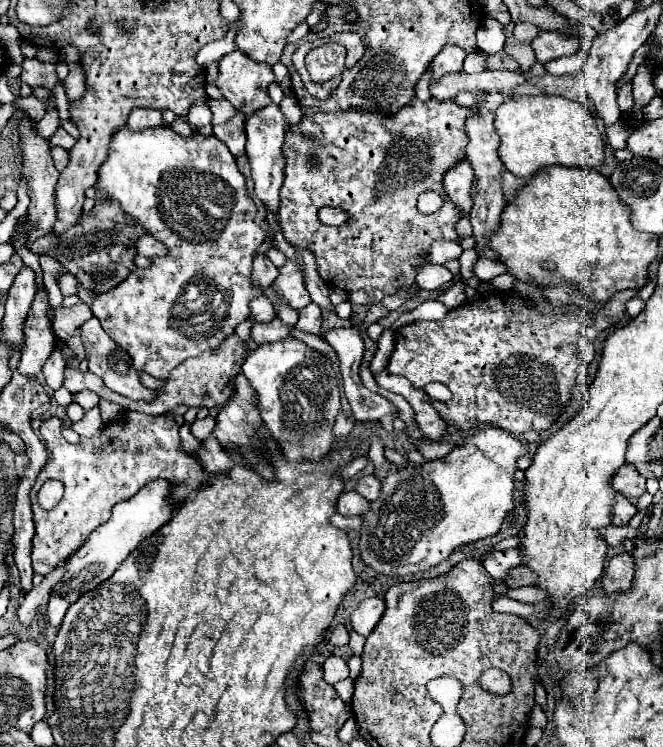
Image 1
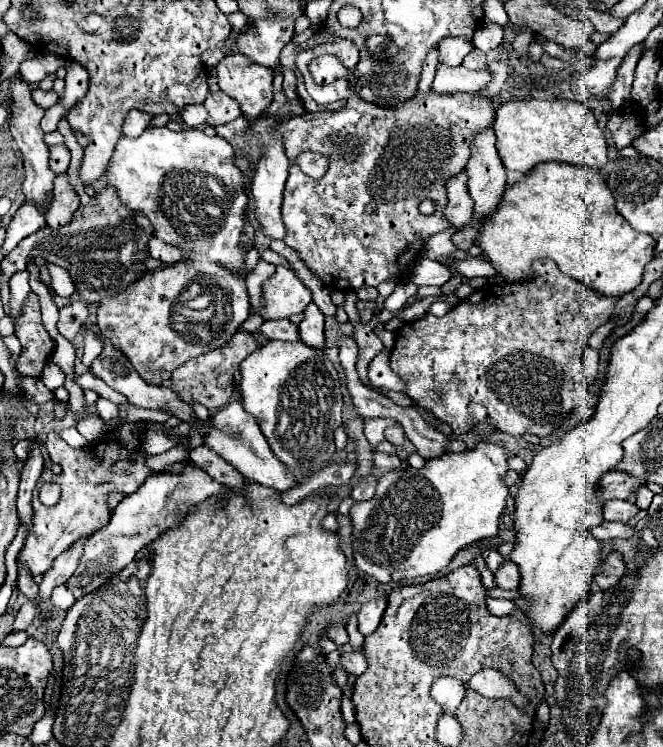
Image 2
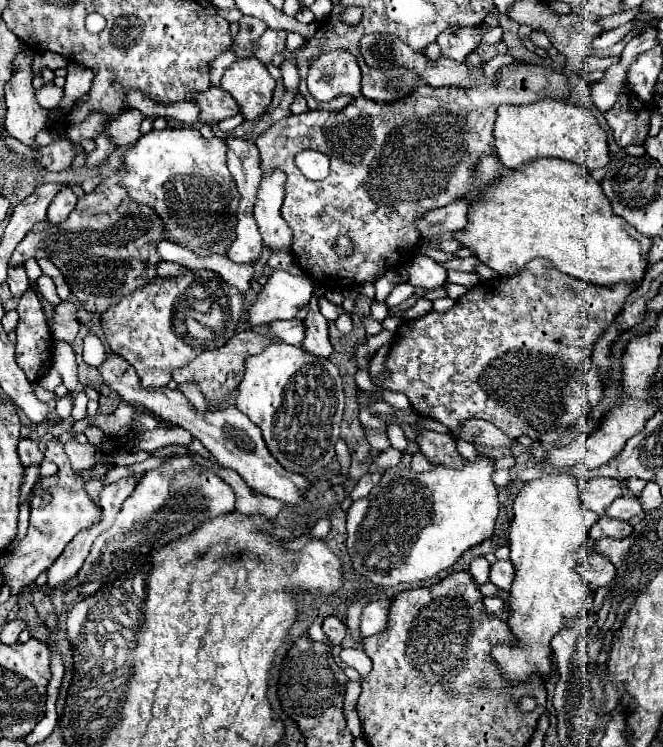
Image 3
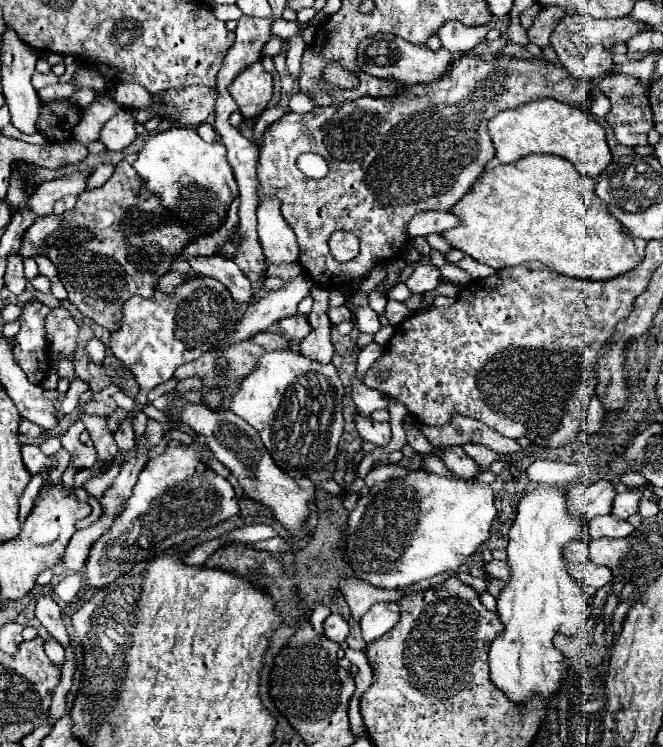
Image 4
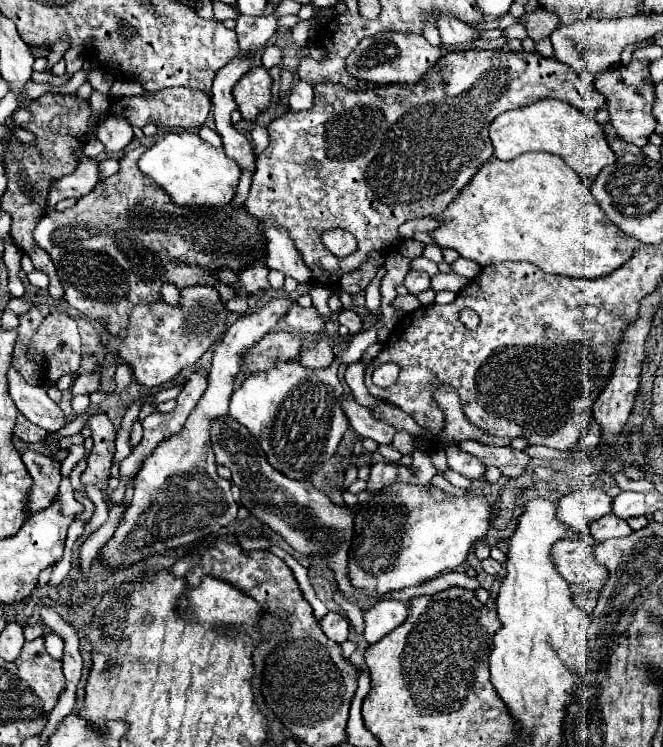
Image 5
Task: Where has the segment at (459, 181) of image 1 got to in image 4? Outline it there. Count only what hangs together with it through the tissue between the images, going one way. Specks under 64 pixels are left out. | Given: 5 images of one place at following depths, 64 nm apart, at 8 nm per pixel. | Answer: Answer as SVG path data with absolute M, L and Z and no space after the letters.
M448 210L448 212L422 212L414 216L408 222L408 232L410 236L426 236L426 234L440 234L448 228L454 228L458 224L458 218Z

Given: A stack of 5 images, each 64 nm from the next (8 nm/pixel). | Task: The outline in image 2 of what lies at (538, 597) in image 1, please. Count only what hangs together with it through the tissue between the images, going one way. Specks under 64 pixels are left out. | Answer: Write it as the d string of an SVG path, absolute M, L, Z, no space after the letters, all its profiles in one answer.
M490 588L488 590L488 596L492 596L492 598L502 598L508 600L516 600L522 598L520 592L517 589L515 590L504 590L502 588Z

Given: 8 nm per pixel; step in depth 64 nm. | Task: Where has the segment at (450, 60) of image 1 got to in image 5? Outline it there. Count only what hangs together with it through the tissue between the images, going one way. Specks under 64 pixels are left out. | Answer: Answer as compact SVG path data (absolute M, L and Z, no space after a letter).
M442 14L438 16L438 30L442 36L442 44L446 46L456 46L462 42L472 42L474 38L478 38L478 32L474 28L470 28L468 24L464 24L462 20L450 16L450 14Z

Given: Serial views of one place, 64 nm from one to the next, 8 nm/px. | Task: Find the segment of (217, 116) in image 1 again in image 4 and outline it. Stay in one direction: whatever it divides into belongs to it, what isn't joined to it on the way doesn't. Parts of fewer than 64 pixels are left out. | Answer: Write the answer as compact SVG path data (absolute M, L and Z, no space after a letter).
M206 86L170 88L162 94L154 94L152 102L170 110L170 118L184 126L198 126L214 112L216 90Z

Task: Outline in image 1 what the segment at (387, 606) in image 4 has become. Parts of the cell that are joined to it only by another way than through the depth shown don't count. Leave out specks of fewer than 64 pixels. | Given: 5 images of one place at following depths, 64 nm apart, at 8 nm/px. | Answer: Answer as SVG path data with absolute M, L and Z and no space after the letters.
M368 598L364 602L360 602L360 606L352 612L350 620L352 620L352 628L362 634L368 636L374 626L380 622L384 614L384 598Z

